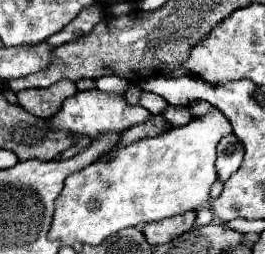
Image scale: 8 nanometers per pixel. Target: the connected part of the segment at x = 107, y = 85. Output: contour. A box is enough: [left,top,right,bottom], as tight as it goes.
[95,77,129,93]

